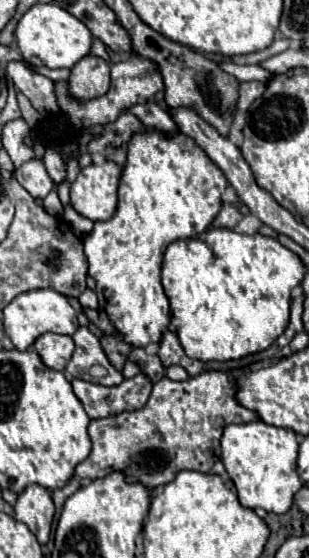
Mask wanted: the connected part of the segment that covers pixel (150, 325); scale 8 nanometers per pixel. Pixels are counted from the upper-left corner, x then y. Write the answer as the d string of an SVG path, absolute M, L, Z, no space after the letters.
M144 130L142 134L134 134L134 138L130 138L128 142L128 158L126 158L126 164L122 168L122 176L120 176L120 186L118 186L118 208L116 208L116 214L110 218L110 220L104 220L104 222L96 222L92 232L84 238L84 254L88 258L88 274L96 280L96 294L98 294L98 300L100 300L100 306L106 310L108 318L112 320L114 328L124 336L124 340L134 346L134 348L144 348L148 346L150 342L160 342L162 338L162 332L166 330L168 322L170 322L170 306L168 306L168 298L164 294L164 288L162 288L162 282L160 282L160 266L162 266L162 256L166 252L166 248L174 242L174 240L180 240L180 238L192 238L192 236L198 236L202 234L216 218L216 214L220 212L222 208L222 192L226 190L228 186L228 180L224 176L224 172L208 158L208 154L186 134L178 132L174 134L174 138L162 138L162 134L158 134L158 130Z

